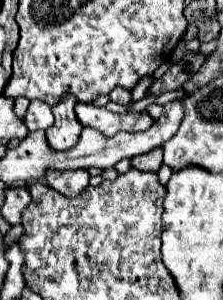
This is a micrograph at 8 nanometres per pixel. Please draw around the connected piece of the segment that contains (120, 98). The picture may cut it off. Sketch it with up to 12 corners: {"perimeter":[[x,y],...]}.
{"perimeter":[[122,87],[114,88],[109,97],[120,105],[132,101],[131,91]]}

